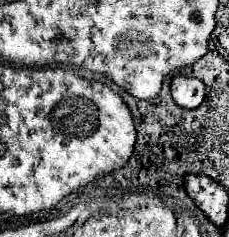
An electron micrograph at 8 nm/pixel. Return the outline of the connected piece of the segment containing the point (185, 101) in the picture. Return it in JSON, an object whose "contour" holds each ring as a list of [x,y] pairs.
{"contour":[[[174,76],[172,78],[172,86],[170,86],[172,98],[180,108],[198,108],[206,96],[206,86],[198,80],[198,78],[190,78],[190,76]]]}

